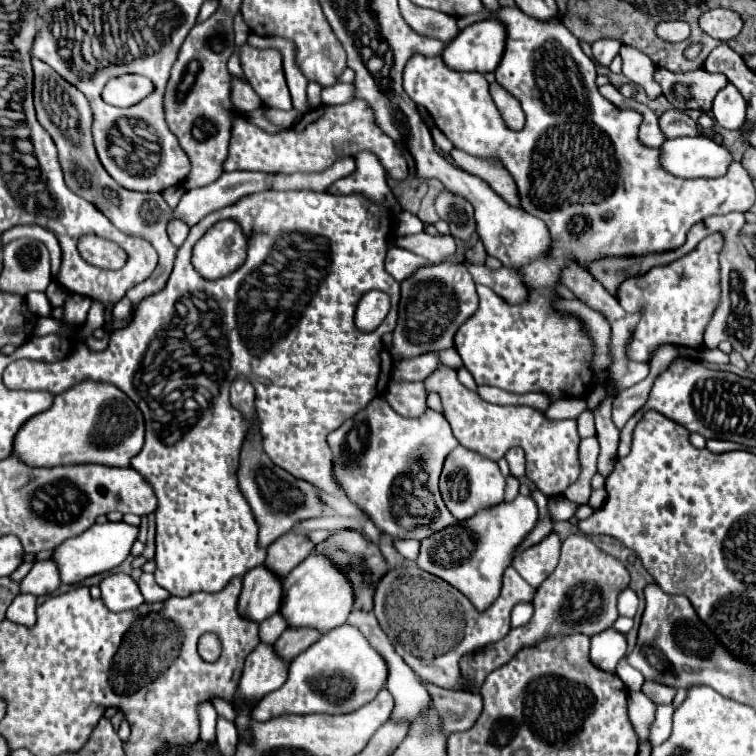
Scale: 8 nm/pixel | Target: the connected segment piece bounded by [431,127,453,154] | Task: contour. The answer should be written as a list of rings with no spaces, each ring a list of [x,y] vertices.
[[[433,127],[431,129],[431,134],[436,147],[443,153],[449,154],[453,149],[453,144],[450,142],[450,140],[448,140],[437,127]]]

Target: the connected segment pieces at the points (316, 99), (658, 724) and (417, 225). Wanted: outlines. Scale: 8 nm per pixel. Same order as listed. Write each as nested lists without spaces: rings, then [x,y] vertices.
[[[311,82],[307,86],[307,104],[309,104],[309,108],[319,108],[321,106],[321,86],[315,84],[315,82]]]
[[[671,704],[657,706],[655,720],[653,720],[653,724],[649,728],[649,736],[647,736],[647,742],[651,746],[661,744],[671,734],[671,716],[673,716],[673,706]]]
[[[399,212],[397,222],[395,222],[395,234],[397,236],[407,236],[407,234],[419,234],[423,232],[423,222],[411,214],[411,212]]]

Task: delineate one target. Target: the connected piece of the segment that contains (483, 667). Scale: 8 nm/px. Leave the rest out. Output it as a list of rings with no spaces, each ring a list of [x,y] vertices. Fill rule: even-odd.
[[[585,534],[569,536],[561,544],[561,558],[557,568],[547,576],[547,580],[543,580],[543,584],[535,592],[535,598],[533,598],[535,612],[529,624],[511,628],[505,638],[493,644],[493,648],[485,646],[473,652],[471,658],[469,654],[461,658],[459,666],[463,668],[465,678],[471,682],[471,690],[479,690],[487,674],[495,670],[497,666],[503,666],[505,662],[509,662],[517,654],[517,650],[521,650],[527,644],[539,642],[539,638],[547,634],[581,632],[591,636],[611,628],[619,616],[617,596],[621,590],[627,588],[627,584],[629,584],[629,572],[619,560],[615,560],[609,554],[603,554]]]

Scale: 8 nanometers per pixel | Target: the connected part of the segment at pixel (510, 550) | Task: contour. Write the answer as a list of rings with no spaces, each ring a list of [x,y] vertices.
[[[517,496],[513,502],[501,502],[495,508],[481,510],[475,518],[463,520],[457,526],[449,526],[447,530],[435,532],[431,538],[421,540],[417,566],[443,578],[463,592],[475,608],[485,610],[499,596],[503,570],[511,564],[515,548],[533,530],[537,518],[537,504],[531,496]]]

